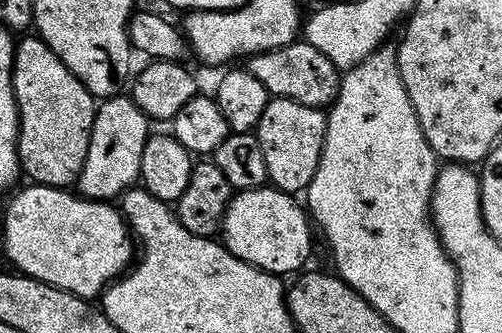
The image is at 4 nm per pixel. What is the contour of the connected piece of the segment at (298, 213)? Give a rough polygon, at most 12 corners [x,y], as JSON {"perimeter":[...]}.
{"perimeter":[[275,187],[233,192],[220,225],[239,261],[285,275],[314,234]]}

